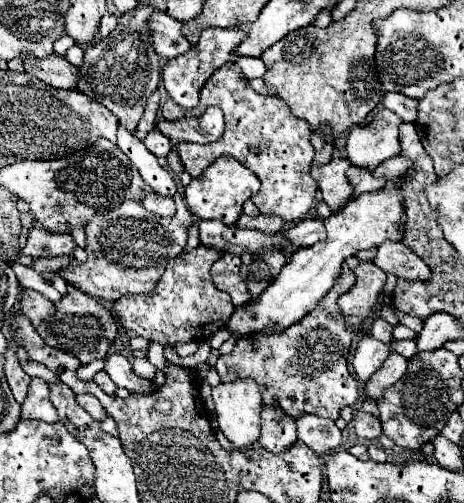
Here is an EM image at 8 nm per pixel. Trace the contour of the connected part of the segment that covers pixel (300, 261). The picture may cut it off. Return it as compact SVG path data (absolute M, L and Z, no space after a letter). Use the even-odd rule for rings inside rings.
M407 177L391 179L383 189L361 193L351 199L341 211L327 217L325 231L327 237L311 247L303 247L295 251L287 265L281 269L279 277L247 307L237 307L227 321L227 329L233 337L249 337L251 333L281 333L283 329L297 323L307 311L319 303L323 295L335 285L343 259L355 255L357 251L379 247L385 241L401 241L405 235L405 205L401 187Z

